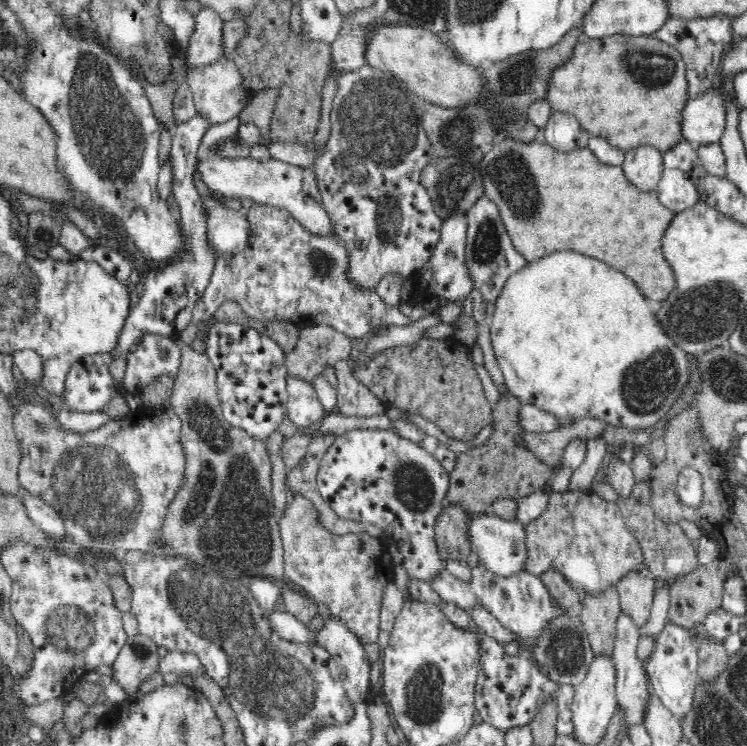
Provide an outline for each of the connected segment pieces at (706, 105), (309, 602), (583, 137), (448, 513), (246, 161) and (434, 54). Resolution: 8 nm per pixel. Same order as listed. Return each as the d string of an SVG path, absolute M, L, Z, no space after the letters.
M709 89L688 102L681 130L683 139L695 149L720 142L726 124L727 103L730 103L727 95Z
M287 578L283 580L274 581L284 596L284 604L286 611L300 619L302 623L308 624L312 618L318 614L318 605L314 598L307 595L304 590L288 581Z
M554 112L549 116L541 139L560 151L573 151L586 148L590 135L574 115Z
M444 506L436 520L435 542L443 562L448 559L466 561L472 556L469 526L472 514L463 512L462 507Z
M205 153L198 155L198 159L201 160L200 176L209 189L228 198L252 198L254 203L286 209L308 233L322 237L337 236L333 221L323 205L315 174L310 170L272 158L266 161L252 160L249 156L236 159L222 156L212 158Z
M374 23L374 26L367 30L367 34L367 65L394 74L394 77L404 82L407 90L423 102L440 106L442 109L459 109L481 100L485 90L481 71L461 62L438 35L419 27L398 23Z

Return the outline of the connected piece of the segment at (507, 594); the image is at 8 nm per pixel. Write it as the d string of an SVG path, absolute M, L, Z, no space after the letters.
M478 564L472 574L469 583L461 582L443 569L428 582L438 596L446 602L457 604L467 610L474 606L486 608L504 628L512 633L512 637L515 638L512 644L518 648L519 655L532 658L534 650L540 646L540 637L549 629L551 622L564 615L550 595L550 589L542 582L542 576L518 571L518 574L512 574L510 577L498 577L481 564Z

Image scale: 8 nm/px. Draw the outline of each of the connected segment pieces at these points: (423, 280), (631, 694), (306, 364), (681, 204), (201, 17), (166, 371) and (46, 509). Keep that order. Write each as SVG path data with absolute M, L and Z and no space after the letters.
M462 213L450 215L443 220L440 230L440 240L437 242L434 252L423 266L422 272L418 272L418 292L424 292L428 296L442 296L448 301L462 302L472 291L472 279L468 274L465 264L466 230L468 228L467 215Z
M620 610L616 618L615 646L613 649L615 664L615 698L618 704L626 708L624 722L626 726L643 723L646 713L646 706L649 706L650 692L648 692L648 678L644 674L644 668L636 656L637 646L640 640L639 626L635 624L631 616Z
M328 325L303 326L299 331L296 346L287 354L285 365L287 374L292 377L304 379L306 382L317 384L320 376L328 367L333 368L336 361L346 361L352 350L350 337Z
M664 168L657 186L657 197L665 207L675 213L693 207L698 201L697 186L682 170Z
M201 7L194 20L194 33L190 36L188 49L183 52L187 71L210 66L210 63L226 58L223 47L224 22L220 15L210 7Z
M146 333L126 357L125 376L118 385L120 392L126 390L139 395L144 386L162 376L174 378L180 366L180 349L162 335Z
M28 492L21 493L24 507L30 521L40 528L49 538L62 540L68 533L65 522L54 507L50 507L44 499Z

